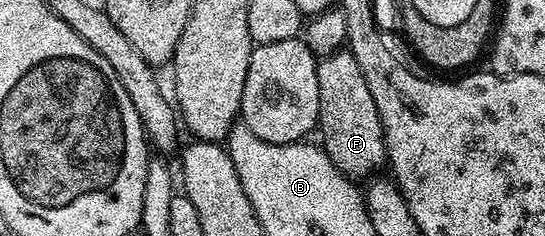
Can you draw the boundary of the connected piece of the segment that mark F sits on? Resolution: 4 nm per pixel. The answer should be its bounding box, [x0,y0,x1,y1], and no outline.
[317,50,387,182]

